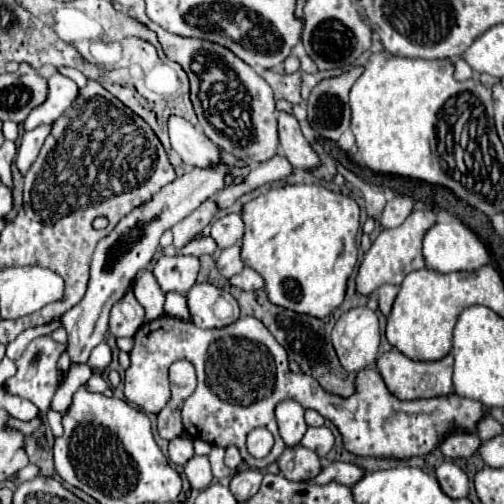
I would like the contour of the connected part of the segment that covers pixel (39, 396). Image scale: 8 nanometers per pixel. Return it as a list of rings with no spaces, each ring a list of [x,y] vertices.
[[[51,336],[35,338],[25,348],[25,352],[21,354],[21,358],[15,362],[17,364],[17,374],[11,376],[5,382],[5,390],[9,394],[15,394],[15,396],[21,396],[21,398],[31,400],[39,408],[49,408],[49,404],[53,400],[53,394],[57,390],[57,360],[59,360],[59,356],[63,352],[65,352],[65,344],[55,342]]]

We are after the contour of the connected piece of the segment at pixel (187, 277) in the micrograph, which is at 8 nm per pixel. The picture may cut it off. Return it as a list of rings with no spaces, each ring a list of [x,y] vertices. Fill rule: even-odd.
[[[163,256],[157,260],[153,274],[163,292],[187,294],[197,282],[199,258],[197,256]]]

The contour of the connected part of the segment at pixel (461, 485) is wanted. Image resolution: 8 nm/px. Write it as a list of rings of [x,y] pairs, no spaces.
[[[443,462],[437,470],[437,480],[443,492],[451,498],[465,498],[469,492],[469,478],[455,462]]]

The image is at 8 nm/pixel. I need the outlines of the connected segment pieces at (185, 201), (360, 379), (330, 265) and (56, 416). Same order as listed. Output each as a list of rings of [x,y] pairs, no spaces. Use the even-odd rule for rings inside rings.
[[[227,164],[217,166],[217,170],[189,168],[183,176],[177,176],[171,184],[161,188],[161,192],[157,192],[149,202],[145,202],[145,206],[139,206],[131,214],[127,214],[115,226],[115,230],[97,244],[91,260],[91,278],[87,294],[77,306],[73,306],[73,310],[65,312],[61,318],[69,336],[67,352],[73,364],[87,364],[91,350],[107,338],[107,322],[111,306],[125,294],[127,286],[139,274],[139,270],[143,270],[151,262],[159,246],[161,234],[171,226],[175,226],[179,220],[183,220],[185,216],[189,216],[205,198],[215,196],[215,192],[223,188],[223,176],[227,172],[229,172]]]
[[[159,316],[157,320],[143,324],[135,334],[131,366],[125,372],[125,398],[143,412],[159,414],[171,398],[167,370],[175,360],[189,360],[197,368],[197,390],[183,402],[181,408],[185,430],[193,438],[201,438],[221,448],[237,446],[243,460],[257,470],[273,464],[285,450],[285,446],[277,446],[275,406],[287,398],[331,420],[337,426],[347,452],[355,456],[391,460],[431,454],[439,448],[439,442],[453,432],[477,432],[477,424],[489,414],[485,404],[471,398],[459,398],[453,392],[409,402],[399,400],[385,386],[377,366],[357,372],[355,392],[349,398],[329,394],[313,376],[293,374],[289,370],[285,348],[253,316],[239,318],[235,324],[215,330],[197,328],[195,324],[173,316]],[[257,426],[267,428],[275,436],[275,446],[269,456],[259,462],[251,462],[245,438],[251,428]]]
[[[293,184],[293,186],[281,186],[281,188],[273,188],[269,190],[267,194],[261,194],[257,196],[255,200],[247,202],[243,206],[243,222],[245,222],[245,236],[243,236],[243,262],[247,266],[251,266],[253,270],[257,270],[263,280],[265,280],[265,292],[269,296],[269,300],[281,308],[287,308],[287,310],[293,310],[293,312],[299,312],[299,314],[307,314],[307,316],[313,316],[313,318],[325,318],[329,316],[335,308],[339,308],[345,300],[345,292],[347,292],[347,282],[349,282],[349,276],[357,264],[357,230],[359,230],[359,206],[355,200],[343,196],[343,194],[335,194],[319,184]]]
[[[53,408],[47,412],[47,422],[49,422],[49,426],[51,426],[55,438],[63,436],[63,424],[61,424],[61,418],[63,418],[63,414],[57,412],[57,410],[53,410]]]

